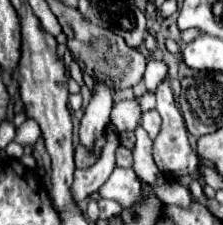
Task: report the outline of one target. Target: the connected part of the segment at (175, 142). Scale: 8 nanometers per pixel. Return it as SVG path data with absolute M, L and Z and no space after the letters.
M163 79L157 85L155 97L157 97L157 111L163 119L161 131L153 143L153 159L159 171L175 177L197 173L199 159L189 145L187 127L185 127L183 115L175 107L173 93L167 79Z

